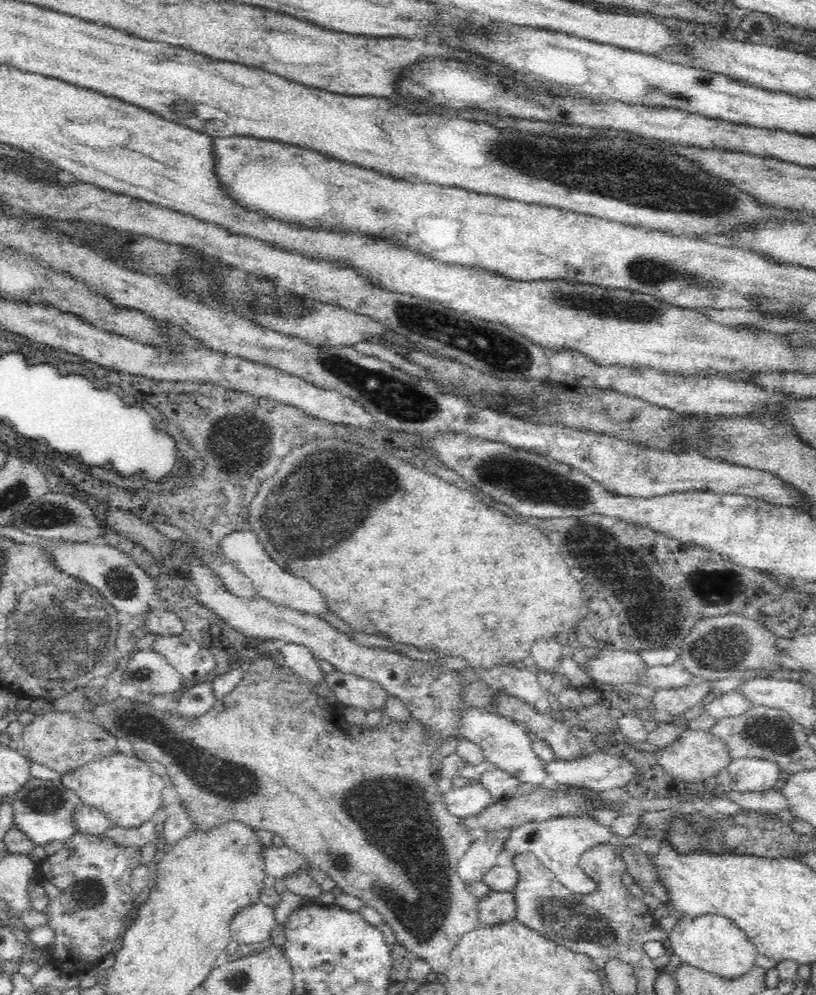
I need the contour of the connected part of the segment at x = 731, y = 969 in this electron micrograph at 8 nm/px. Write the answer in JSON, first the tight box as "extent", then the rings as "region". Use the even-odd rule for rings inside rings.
{"extent":[669,916,758,979],"region":[[[683,916],[669,932],[669,939],[682,964],[716,974],[724,979],[739,978],[756,964],[758,955],[756,945],[734,921],[726,916]]]}

